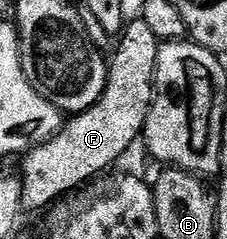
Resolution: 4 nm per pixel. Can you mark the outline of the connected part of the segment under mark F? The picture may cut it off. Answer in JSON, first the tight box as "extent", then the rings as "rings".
{"extent":[18,17,161,211],"rings":[[[142,17],[125,22],[123,32],[110,55],[108,84],[104,96],[90,109],[73,114],[69,118],[72,120],[69,123],[67,120],[52,138],[23,156],[21,163],[24,164],[20,167],[18,178],[24,198],[23,206],[27,210],[29,207],[32,211],[40,211],[43,207],[50,206],[55,199],[70,194],[75,187],[90,182],[95,175],[100,175],[107,167],[114,166],[131,149],[132,142],[135,139],[137,142],[143,136],[144,126],[152,108],[152,98],[156,95],[156,58],[161,42],[161,39],[154,37],[150,25],[146,25]]]}

